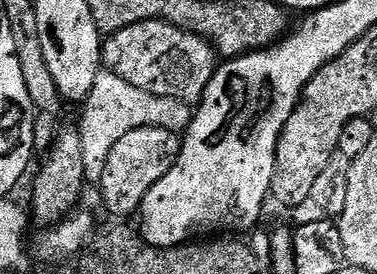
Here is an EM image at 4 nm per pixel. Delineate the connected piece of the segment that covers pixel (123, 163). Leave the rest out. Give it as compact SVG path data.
M140 128L120 138L106 160L106 169L99 181L106 210L113 216L140 213L147 190L151 190L151 186L171 170L171 166L175 166L181 154L181 142L182 137L169 128Z

